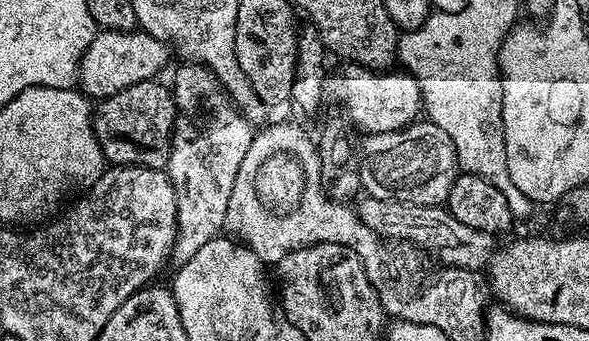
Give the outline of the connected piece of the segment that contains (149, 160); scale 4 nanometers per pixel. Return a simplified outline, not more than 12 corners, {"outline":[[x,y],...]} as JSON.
{"outline":[[142,81],[94,106],[104,162],[166,170],[175,94]]}

